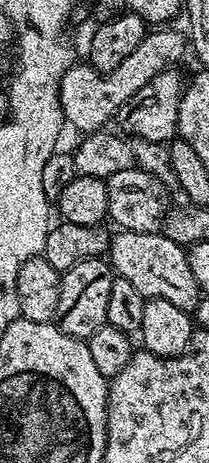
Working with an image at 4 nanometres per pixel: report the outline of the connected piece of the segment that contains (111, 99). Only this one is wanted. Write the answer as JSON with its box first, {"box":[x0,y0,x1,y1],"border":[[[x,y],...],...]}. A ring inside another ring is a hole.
{"box":[60,30,186,134],"border":[[[152,30],[138,42],[136,49],[129,57],[116,66],[112,72],[99,72],[87,62],[73,63],[71,68],[62,74],[60,83],[60,105],[64,111],[64,119],[69,125],[72,124],[80,131],[80,134],[99,132],[105,127],[111,117],[119,113],[129,98],[146,86],[151,78],[164,72],[166,69],[178,64],[178,60],[186,52],[186,40],[176,32],[164,32],[168,30]]]}

